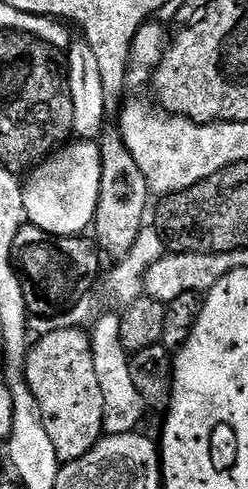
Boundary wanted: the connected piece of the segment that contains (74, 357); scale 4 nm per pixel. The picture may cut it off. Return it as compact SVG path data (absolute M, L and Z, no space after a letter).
M74 328L39 337L27 354L24 377L40 406L41 420L59 461L81 459L104 434L105 401L94 366L91 335Z

